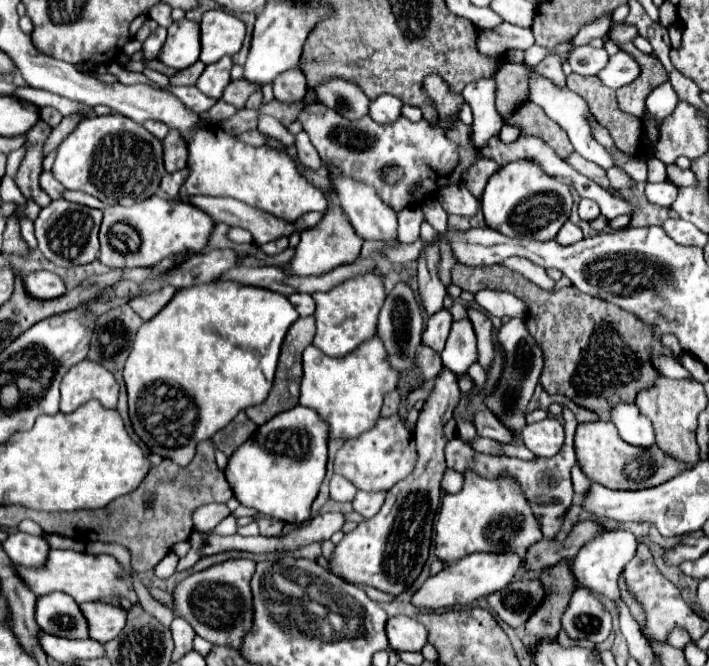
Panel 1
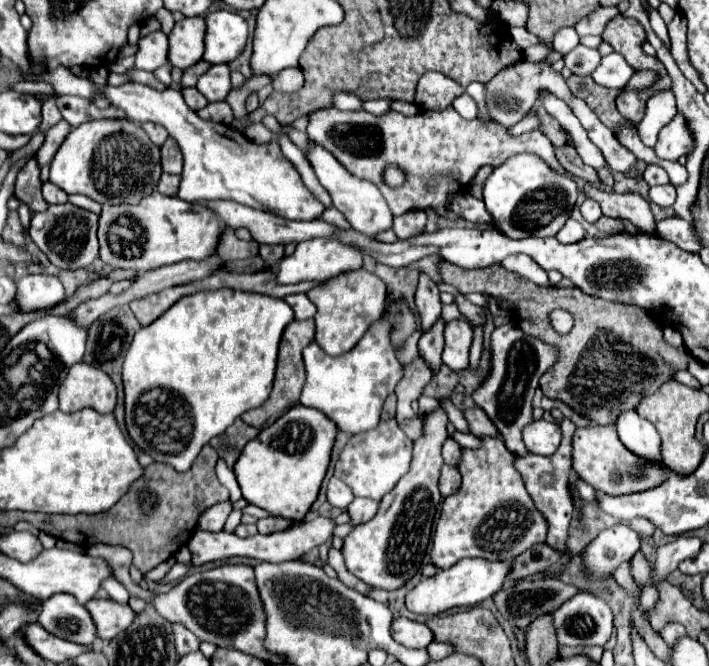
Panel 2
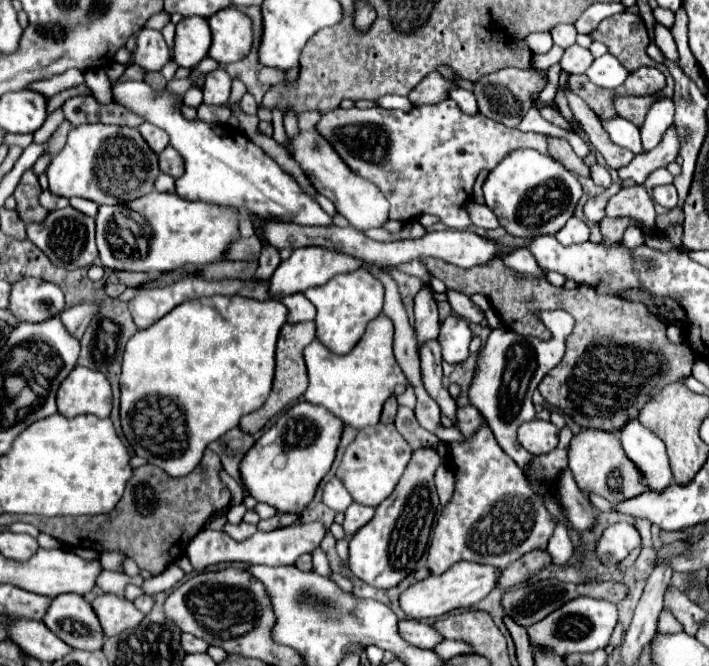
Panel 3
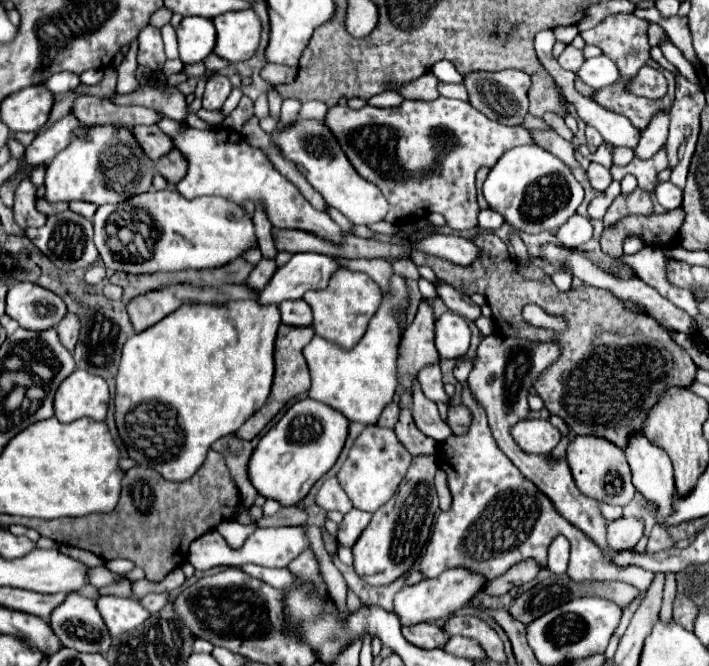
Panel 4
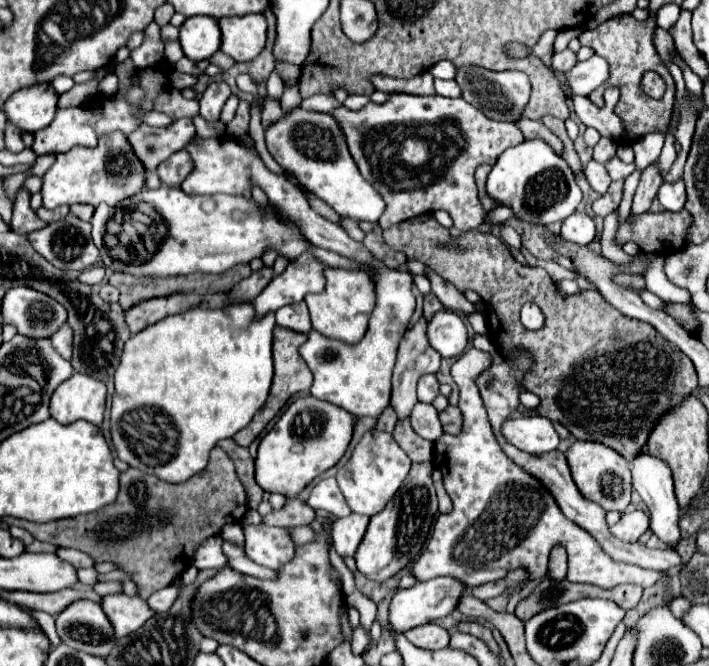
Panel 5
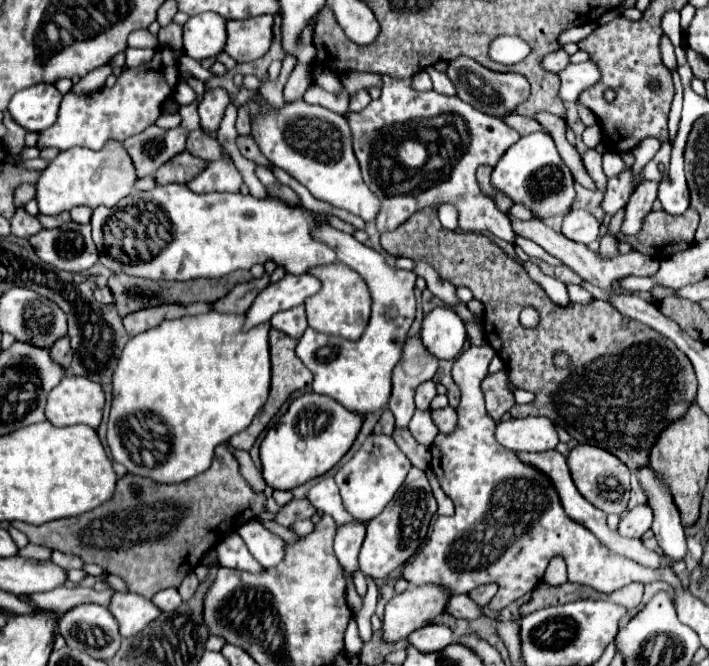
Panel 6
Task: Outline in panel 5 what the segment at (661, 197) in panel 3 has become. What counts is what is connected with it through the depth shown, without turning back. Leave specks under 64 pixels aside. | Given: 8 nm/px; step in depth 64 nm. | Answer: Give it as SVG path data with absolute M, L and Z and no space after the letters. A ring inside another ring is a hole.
M664 182L660 188L658 188L658 200L660 204L664 206L664 210L670 210L670 212L678 212L684 208L684 202L686 202L686 190L684 182Z

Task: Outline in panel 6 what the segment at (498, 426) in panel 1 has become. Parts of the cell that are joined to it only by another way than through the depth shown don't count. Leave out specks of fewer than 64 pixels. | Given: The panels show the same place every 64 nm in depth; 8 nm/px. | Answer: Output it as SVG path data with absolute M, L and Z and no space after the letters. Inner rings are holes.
M446 406L442 410L432 410L432 420L436 422L436 426L442 434L452 434L452 430L456 430L458 416L452 406Z

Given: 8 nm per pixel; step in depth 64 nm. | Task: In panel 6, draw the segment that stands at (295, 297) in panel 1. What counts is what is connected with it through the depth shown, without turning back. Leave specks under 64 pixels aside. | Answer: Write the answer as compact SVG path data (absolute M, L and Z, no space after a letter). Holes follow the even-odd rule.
M300 304L300 308L290 308L288 312L278 312L276 316L272 316L270 324L272 324L272 328L276 328L276 330L292 336L292 338L300 338L308 328L306 310Z

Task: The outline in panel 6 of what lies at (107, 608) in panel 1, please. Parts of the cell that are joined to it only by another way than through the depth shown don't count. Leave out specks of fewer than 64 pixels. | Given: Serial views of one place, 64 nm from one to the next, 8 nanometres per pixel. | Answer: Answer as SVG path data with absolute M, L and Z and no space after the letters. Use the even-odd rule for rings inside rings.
M114 592L108 610L120 624L120 636L134 636L142 632L142 628L160 614L160 610L150 600L132 592Z

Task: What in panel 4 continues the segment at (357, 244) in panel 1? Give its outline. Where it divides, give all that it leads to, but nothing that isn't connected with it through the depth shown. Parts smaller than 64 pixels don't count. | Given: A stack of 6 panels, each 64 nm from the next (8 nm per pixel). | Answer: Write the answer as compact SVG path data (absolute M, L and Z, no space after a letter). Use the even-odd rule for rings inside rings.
M304 252L294 254L288 264L276 270L272 280L260 292L260 304L280 304L282 300L302 298L306 290L320 290L328 284L332 274L340 270L340 260L334 256Z

